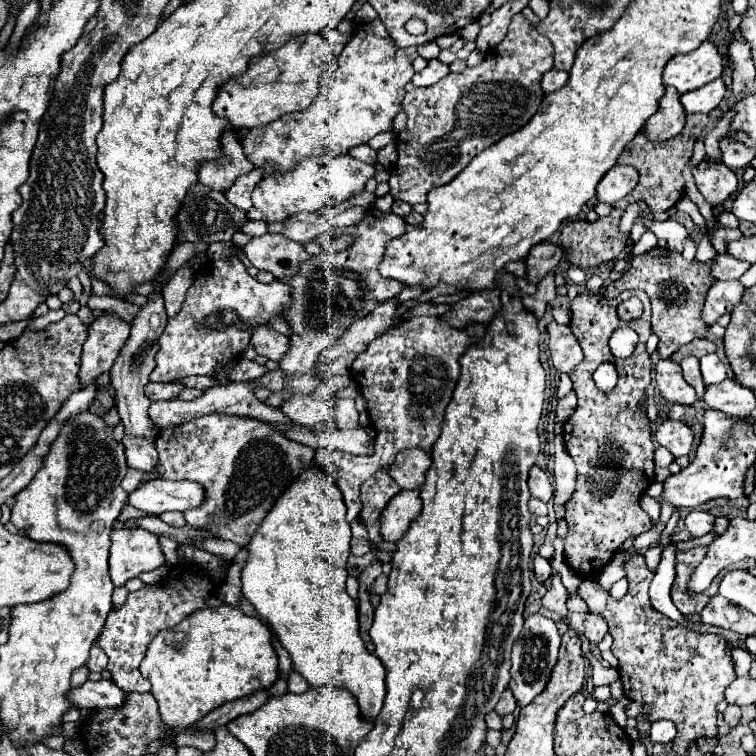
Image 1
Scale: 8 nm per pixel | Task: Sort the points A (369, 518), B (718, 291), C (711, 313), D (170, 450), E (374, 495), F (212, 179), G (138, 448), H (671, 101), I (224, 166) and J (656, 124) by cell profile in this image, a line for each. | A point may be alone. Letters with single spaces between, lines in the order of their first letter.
A E
B C
D
F I
G
H J

